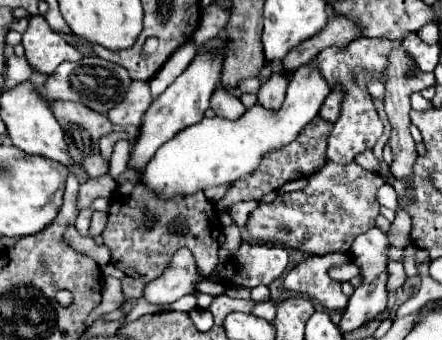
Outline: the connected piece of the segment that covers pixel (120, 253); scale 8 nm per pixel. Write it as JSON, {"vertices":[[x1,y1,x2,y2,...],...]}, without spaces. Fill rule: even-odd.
{"vertices":[[127,170,125,182,119,184,111,198,109,208,109,222,103,230,103,240,113,252,113,266,123,270,127,276,143,280,145,284,159,278,165,266,169,264,173,252,177,248,189,248,199,264,201,274,211,274,217,260,219,250,219,236,223,232,223,226,219,224,217,210,213,202,205,198,203,192,195,192,195,196,177,196,170,200,159,200,156,195,147,189,143,184,135,182,133,172],[147,208,147,214,157,216,153,230,143,230,143,210]]}

